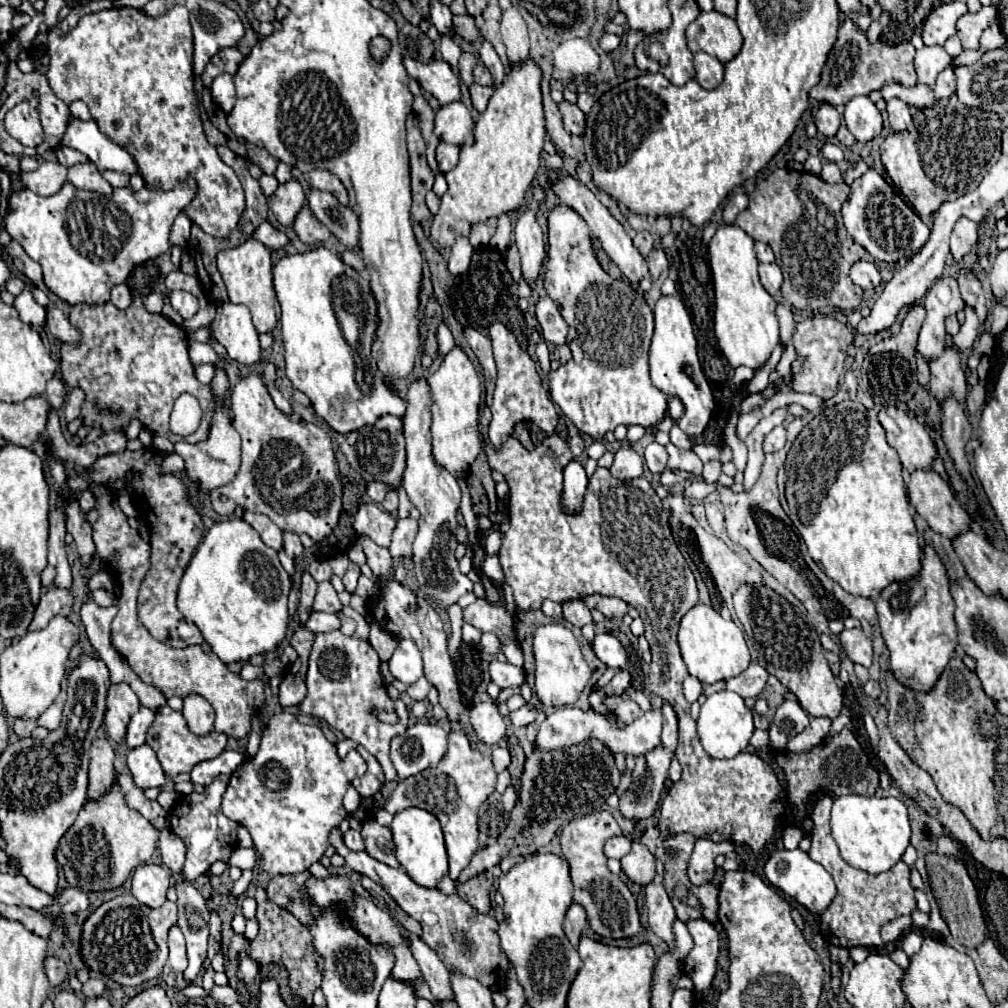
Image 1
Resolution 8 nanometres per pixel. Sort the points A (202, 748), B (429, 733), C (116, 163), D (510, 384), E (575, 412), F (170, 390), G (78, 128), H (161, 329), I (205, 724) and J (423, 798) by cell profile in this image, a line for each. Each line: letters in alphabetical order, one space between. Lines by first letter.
A
B
C G
D
E
F H
I
J

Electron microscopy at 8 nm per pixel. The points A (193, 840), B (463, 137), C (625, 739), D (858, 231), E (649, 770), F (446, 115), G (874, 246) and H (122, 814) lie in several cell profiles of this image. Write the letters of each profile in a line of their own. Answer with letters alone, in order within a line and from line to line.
A
B F
C
D G
E
H

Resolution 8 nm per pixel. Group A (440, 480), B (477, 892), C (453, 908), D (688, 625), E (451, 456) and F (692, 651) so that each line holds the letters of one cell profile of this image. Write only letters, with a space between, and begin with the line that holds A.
A
B
C
D F
E

